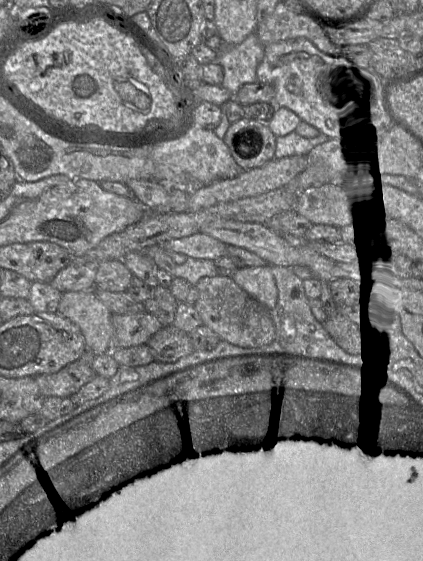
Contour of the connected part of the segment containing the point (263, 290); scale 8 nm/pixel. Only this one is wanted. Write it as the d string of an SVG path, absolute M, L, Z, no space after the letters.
M271 265L240 267L232 279L267 309L272 310L275 307L278 300L278 288Z

